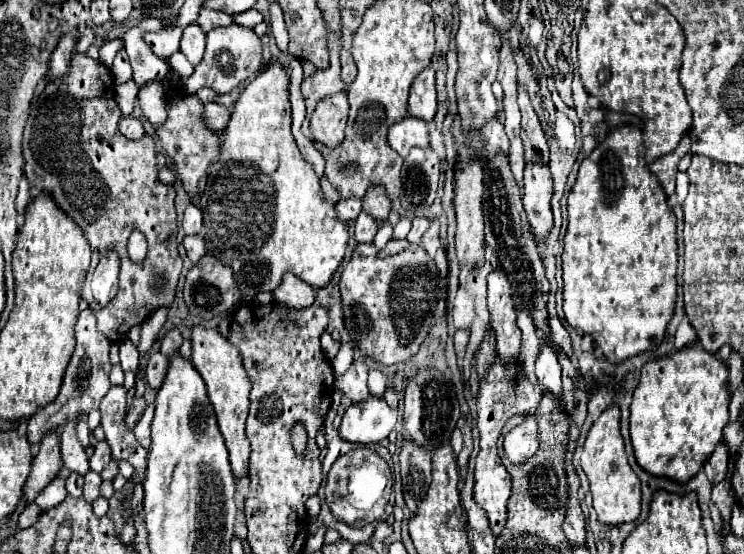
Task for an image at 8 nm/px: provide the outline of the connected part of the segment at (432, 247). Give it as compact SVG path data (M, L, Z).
M432 220L432 226L428 228L428 232L426 232L424 238L422 238L422 246L424 246L424 250L426 250L430 256L434 256L434 254L442 248L440 224L438 224L438 220Z

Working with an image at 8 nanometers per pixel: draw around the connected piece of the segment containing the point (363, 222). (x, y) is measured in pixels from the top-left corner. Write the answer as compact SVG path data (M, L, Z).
M360 212L360 216L356 218L356 232L354 232L356 240L370 244L376 232L378 232L378 222L368 212Z

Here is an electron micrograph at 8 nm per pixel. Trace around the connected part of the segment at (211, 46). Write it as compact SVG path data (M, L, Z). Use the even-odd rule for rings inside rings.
M226 26L226 28L214 28L206 36L206 54L204 60L196 66L194 74L186 78L184 90L188 94L194 94L198 88L212 88L218 94L226 94L234 90L238 84L246 82L252 74L256 74L262 68L262 42L256 36L252 28L246 26Z

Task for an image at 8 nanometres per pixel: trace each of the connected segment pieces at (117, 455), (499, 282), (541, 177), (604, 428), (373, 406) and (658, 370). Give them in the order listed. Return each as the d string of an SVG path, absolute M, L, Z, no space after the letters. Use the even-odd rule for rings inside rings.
M112 386L106 398L100 402L102 428L106 432L106 442L110 446L110 462L100 473L102 480L112 480L118 474L120 460L132 462L134 466L146 464L146 450L134 452L138 446L134 434L126 430L126 390L124 386Z
M502 268L488 274L488 310L496 332L496 352L502 360L516 360L520 352L520 328L516 326L516 308L512 290Z
M526 164L524 168L524 210L528 214L528 222L534 228L534 236L544 240L552 228L552 178L548 166L542 164Z
M610 406L608 410L604 410L602 416L590 428L582 452L582 470L586 472L590 482L594 510L598 514L600 524L620 526L626 522L634 522L640 516L640 480L630 468L624 452L618 406Z
M370 396L366 402L352 404L340 424L340 436L348 442L376 444L388 438L398 420L398 410L390 408L384 396Z
M698 342L672 356L646 362L630 406L630 436L638 466L652 476L666 476L674 482L688 482L694 478L722 440L722 430L728 424L728 404L728 366L716 354L706 352Z

